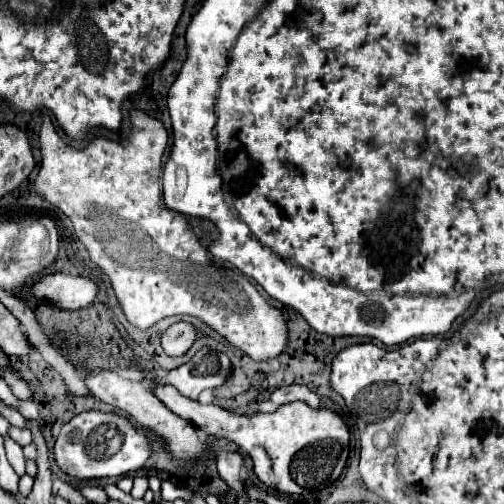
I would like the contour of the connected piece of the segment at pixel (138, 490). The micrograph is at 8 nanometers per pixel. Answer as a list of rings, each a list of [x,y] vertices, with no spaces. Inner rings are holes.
[[[137,475],[135,479],[133,479],[133,489],[131,489],[131,495],[135,497],[135,499],[143,499],[143,495],[145,495],[145,491],[149,489],[149,479],[147,477],[141,477],[141,475]]]

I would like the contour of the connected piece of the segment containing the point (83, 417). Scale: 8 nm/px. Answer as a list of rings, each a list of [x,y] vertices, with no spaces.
[[[85,411],[73,417],[61,427],[61,433],[53,445],[55,463],[65,475],[75,479],[121,477],[141,469],[151,453],[151,445],[141,431],[137,431],[125,417],[103,411]]]

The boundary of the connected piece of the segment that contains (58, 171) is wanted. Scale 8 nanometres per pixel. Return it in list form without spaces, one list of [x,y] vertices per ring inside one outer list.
[[[131,109],[129,115],[131,133],[125,143],[95,137],[83,147],[67,145],[59,137],[51,119],[43,117],[39,131],[41,169],[33,181],[35,191],[71,219],[77,239],[89,251],[91,261],[109,277],[115,297],[131,325],[137,329],[149,329],[171,315],[193,315],[257,363],[279,357],[289,343],[289,329],[283,311],[269,305],[247,277],[213,263],[195,229],[189,225],[189,219],[165,207],[161,187],[161,159],[169,141],[167,129],[159,119],[153,119],[143,111]]]

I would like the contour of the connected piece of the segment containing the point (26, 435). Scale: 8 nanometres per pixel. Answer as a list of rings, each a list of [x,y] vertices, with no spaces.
[[[9,425],[9,437],[13,441],[17,441],[19,445],[31,445],[31,431],[27,431],[27,429],[19,429],[19,427]]]

